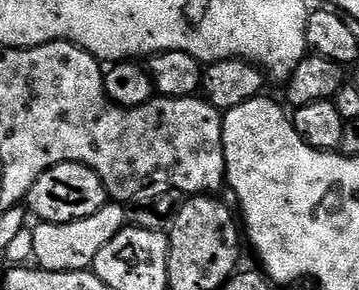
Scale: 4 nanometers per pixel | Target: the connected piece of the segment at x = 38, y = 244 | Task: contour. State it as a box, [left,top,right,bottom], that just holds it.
[32,202,127,272]

